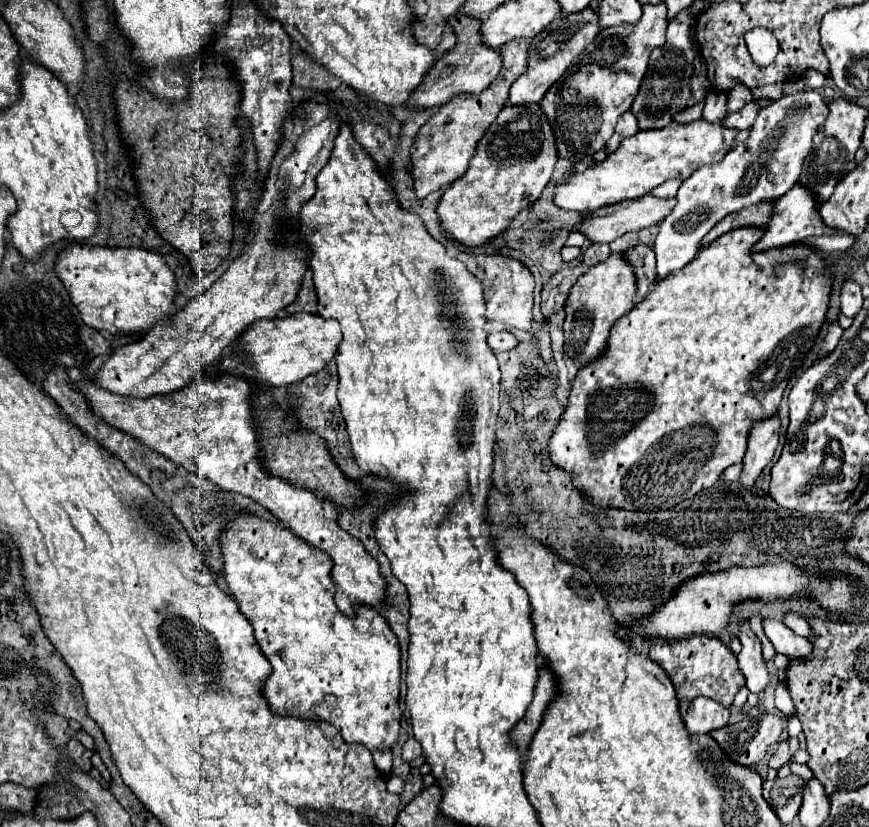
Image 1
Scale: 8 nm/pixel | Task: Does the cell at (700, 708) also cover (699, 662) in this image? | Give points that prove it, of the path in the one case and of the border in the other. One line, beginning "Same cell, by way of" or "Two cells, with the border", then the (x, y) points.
Two cells, with the border (683, 717), (688, 711), (692, 700), (700, 696), (711, 698), (731, 710)

